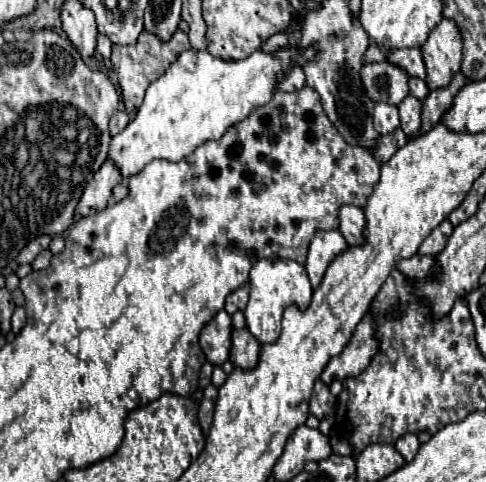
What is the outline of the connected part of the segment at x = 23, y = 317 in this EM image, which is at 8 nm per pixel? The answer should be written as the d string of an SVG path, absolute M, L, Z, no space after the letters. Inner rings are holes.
M17 306L13 312L11 317L11 329L12 331L17 334L20 330L24 327L27 321L27 315L25 312L24 307Z

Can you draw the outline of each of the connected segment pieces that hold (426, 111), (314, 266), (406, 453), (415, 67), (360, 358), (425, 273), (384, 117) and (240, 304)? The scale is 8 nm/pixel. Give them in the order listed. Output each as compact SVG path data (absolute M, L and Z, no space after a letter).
M459 72L453 82L447 86L447 88L441 88L441 90L431 90L429 96L423 100L423 126L421 126L421 132L429 132L431 128L435 128L441 120L441 116L449 110L451 102L453 102L453 96L457 94L457 90L467 84L469 80Z
M317 230L311 244L309 244L309 254L305 262L305 270L309 274L311 286L317 288L321 284L321 278L331 264L331 260L347 250L345 238L337 230Z
M405 434L395 442L395 450L405 458L405 462L411 462L419 450L419 440L415 434Z
M395 48L387 54L387 62L399 66L403 72L407 72L407 76L425 78L425 64L419 48Z
M367 312L365 318L359 322L359 326L351 334L351 342L345 346L345 350L329 360L325 366L321 380L325 384L331 384L333 378L345 380L347 376L357 376L361 374L371 358L377 354L379 342L375 338L375 328L373 328L373 318Z
M415 254L413 258L399 262L397 268L399 268L405 276L409 276L409 278L415 278L415 280L425 282L425 280L431 278L429 270L435 266L435 262L437 262L435 256L421 256L421 254Z
M377 102L375 104L375 114L373 114L373 124L379 134L389 134L399 126L399 112L397 106L391 106L387 102Z
M243 284L241 288L233 290L233 292L227 296L227 300L225 300L225 310L227 310L229 314L233 314L233 312L237 312L237 310L245 310L247 300L249 300L249 286Z

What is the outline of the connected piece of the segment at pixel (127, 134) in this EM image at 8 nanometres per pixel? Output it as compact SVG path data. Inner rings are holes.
M295 42L271 54L257 50L239 62L215 58L207 50L185 50L165 74L147 88L145 100L127 128L111 138L109 158L119 166L125 178L137 174L155 158L171 162L185 158L203 142L219 140L231 126L247 118L259 106L265 106L287 72L293 66L305 66L315 54L313 46L303 48Z

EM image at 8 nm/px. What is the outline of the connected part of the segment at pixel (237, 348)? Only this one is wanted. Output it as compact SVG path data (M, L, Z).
M235 328L231 340L233 340L233 346L231 346L229 360L243 370L255 368L259 360L259 350L261 350L261 344L255 340L255 336L247 328L241 328L241 330Z

